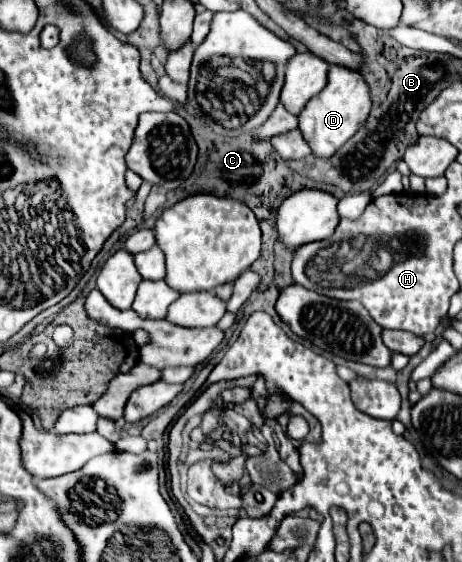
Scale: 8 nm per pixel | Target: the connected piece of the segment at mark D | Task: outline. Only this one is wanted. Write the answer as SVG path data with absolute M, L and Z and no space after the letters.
M331 65L325 89L313 99L309 99L305 109L299 113L299 129L307 139L307 143L311 145L313 155L331 157L347 139L351 139L355 131L361 129L365 119L369 117L369 111L371 111L371 95L363 73L341 65Z

